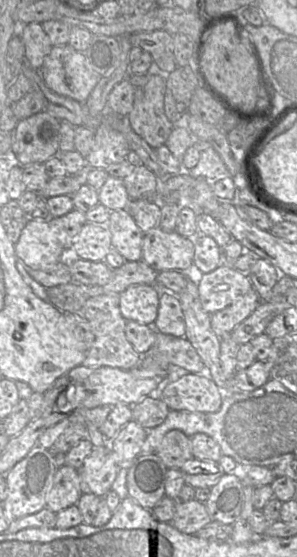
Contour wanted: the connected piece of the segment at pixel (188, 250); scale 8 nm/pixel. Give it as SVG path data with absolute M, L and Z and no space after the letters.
M154 227L143 234L141 260L157 272L188 270L193 265L194 240L176 231Z

